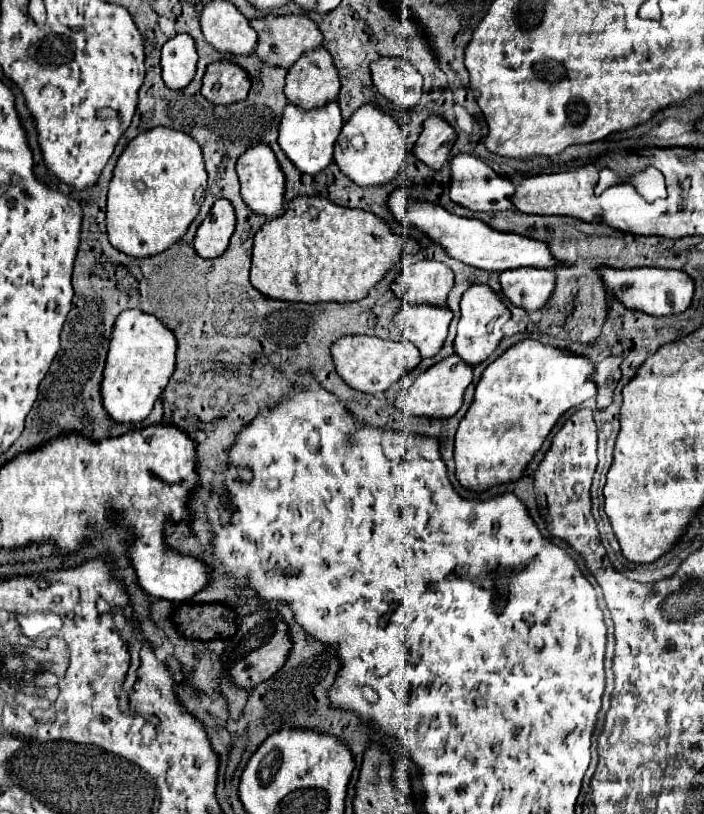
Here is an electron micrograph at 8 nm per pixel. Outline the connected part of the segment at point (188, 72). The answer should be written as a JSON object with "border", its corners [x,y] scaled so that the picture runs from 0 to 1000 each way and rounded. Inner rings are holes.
{"border":[[[251,42],[249,47],[234,52],[229,86],[232,101],[243,111],[257,111],[274,98],[280,86],[280,64],[277,52],[268,42]]]}

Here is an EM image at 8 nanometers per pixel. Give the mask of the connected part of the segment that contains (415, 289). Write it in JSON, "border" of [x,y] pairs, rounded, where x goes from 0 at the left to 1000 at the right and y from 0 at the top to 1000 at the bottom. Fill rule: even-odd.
{"border":[[[598,319],[581,327],[578,339],[561,344],[555,354],[578,373],[632,376],[643,354],[643,332],[626,322]]]}

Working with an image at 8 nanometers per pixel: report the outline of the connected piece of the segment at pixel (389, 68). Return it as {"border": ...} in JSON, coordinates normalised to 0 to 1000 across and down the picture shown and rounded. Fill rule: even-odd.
{"border":[[[538,71],[527,81],[533,111],[564,130],[584,133],[598,120],[601,93],[572,71]]]}

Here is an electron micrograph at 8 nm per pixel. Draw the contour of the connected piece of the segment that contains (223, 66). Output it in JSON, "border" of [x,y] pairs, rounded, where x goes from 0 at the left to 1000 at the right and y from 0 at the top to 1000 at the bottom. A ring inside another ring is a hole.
{"border":[[[303,76],[294,81],[294,88],[288,93],[288,106],[286,106],[286,115],[297,123],[305,125],[308,130],[325,130],[331,125],[339,125],[351,118],[357,108],[357,98],[351,93],[351,88],[345,84],[337,84],[331,76]]]}

